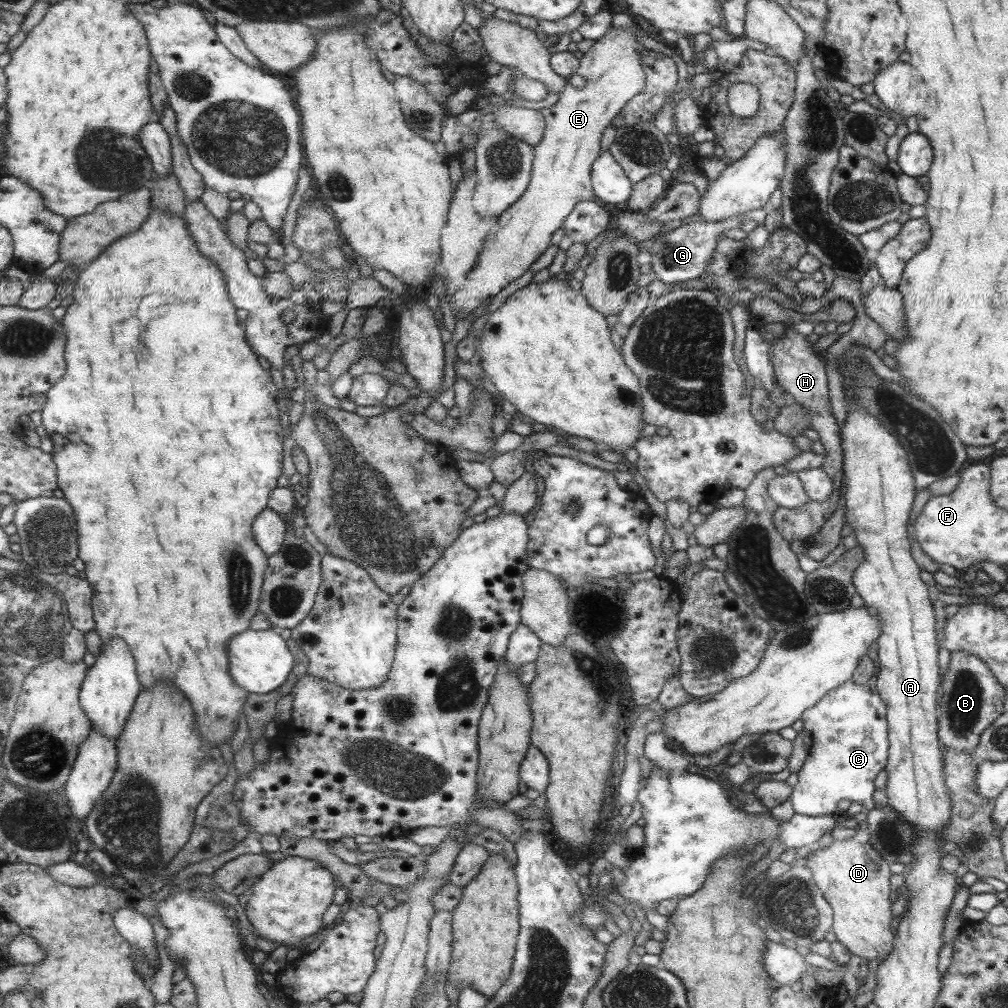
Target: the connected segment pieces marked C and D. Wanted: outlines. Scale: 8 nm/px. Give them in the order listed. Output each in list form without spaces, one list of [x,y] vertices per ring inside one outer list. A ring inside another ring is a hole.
[[[847,680],[840,688],[827,693],[815,706],[809,708],[800,717],[811,738],[811,747],[806,761],[796,772],[798,779],[792,786],[789,802],[793,806],[794,814],[804,816],[823,816],[836,814],[840,800],[857,801],[863,803],[865,813],[876,807],[872,800],[873,780],[878,772],[887,766],[888,761],[888,728],[887,706],[883,698],[867,686],[857,685],[853,680]]]
[[[847,838],[842,841],[833,840],[829,847],[819,849],[818,846],[812,847],[812,851],[805,857],[807,867],[812,874],[812,879],[817,888],[824,894],[826,901],[832,908],[832,923],[830,931],[835,934],[836,941],[843,944],[849,953],[859,957],[861,962],[868,961],[875,965],[885,961],[885,957],[893,950],[895,934],[891,928],[891,900],[889,900],[889,864],[885,862],[884,857],[872,847],[871,844],[853,842],[853,839]]]

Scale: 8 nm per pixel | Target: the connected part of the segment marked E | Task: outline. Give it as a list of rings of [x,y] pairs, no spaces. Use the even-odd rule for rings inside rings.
[[[610,26],[588,51],[572,52],[578,59],[578,67],[568,76],[557,101],[541,111],[544,136],[534,146],[532,182],[517,203],[499,214],[496,227],[484,241],[477,263],[454,292],[456,305],[471,310],[488,296],[503,290],[509,282],[525,273],[550,246],[551,235],[562,226],[578,203],[598,200],[592,192],[591,170],[592,163],[599,156],[601,130],[612,124],[615,114],[627,106],[629,99],[644,90],[647,78],[643,69],[644,49],[632,31]]]

